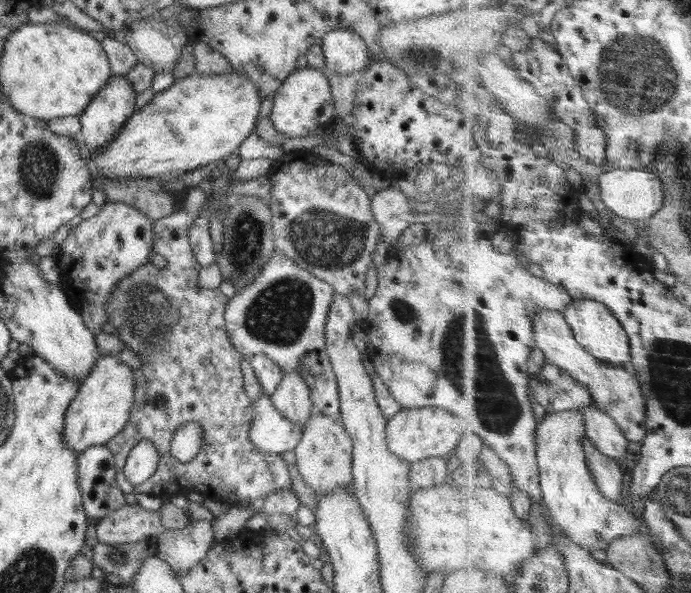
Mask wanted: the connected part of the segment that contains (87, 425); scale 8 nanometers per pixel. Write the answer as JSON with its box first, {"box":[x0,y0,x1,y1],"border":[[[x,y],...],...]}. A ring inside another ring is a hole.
{"box":[62,355,136,454],"border":[[[101,355],[94,363],[90,373],[82,380],[77,396],[70,402],[70,407],[64,414],[64,428],[62,437],[70,449],[80,454],[86,448],[94,445],[104,445],[120,432],[126,422],[130,420],[130,410],[134,407],[136,383],[134,383],[134,371],[130,365],[126,365],[118,355]]]}

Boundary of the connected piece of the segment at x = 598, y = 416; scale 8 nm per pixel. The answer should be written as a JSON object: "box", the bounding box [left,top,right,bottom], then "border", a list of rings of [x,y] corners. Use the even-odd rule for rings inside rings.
{"box":[584,404,629,460],"border":[[[591,404],[584,409],[588,436],[604,454],[618,460],[625,460],[628,454],[629,438],[617,419],[602,408]]]}

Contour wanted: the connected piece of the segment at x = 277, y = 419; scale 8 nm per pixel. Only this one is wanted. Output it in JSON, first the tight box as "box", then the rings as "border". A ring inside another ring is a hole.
{"box":[250,396,302,455],"border":[[[260,396],[253,403],[254,420],[250,423],[250,442],[262,454],[282,455],[294,450],[302,437],[302,430],[282,416],[273,406],[272,398]]]}

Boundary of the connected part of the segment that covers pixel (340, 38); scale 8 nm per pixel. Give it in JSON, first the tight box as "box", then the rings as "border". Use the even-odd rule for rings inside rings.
{"box":[322,29,372,75],"border":[[[334,29],[322,37],[326,67],[339,75],[362,70],[372,58],[367,44],[354,29]]]}

